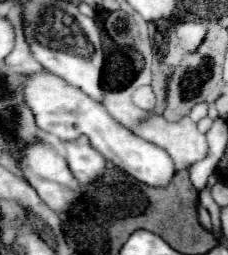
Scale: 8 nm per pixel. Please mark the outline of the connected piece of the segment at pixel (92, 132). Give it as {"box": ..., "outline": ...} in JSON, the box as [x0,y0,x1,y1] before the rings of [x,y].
{"box":[21,72,175,186],"outline":[[[37,72],[31,76],[25,76],[23,88],[21,88],[25,104],[31,108],[35,116],[35,124],[47,132],[57,136],[65,142],[75,142],[81,136],[87,136],[89,144],[101,152],[101,156],[127,172],[129,176],[137,178],[139,182],[147,186],[163,186],[169,184],[171,176],[175,174],[175,168],[171,168],[171,158],[163,148],[143,140],[129,128],[125,128],[121,122],[117,122],[107,108],[101,102],[95,102],[79,88],[67,84],[63,78],[51,74],[51,72]]]}

